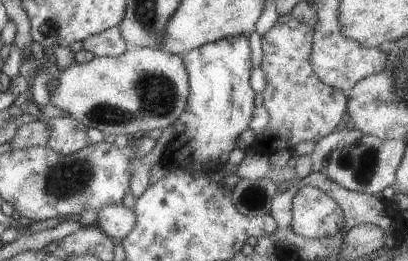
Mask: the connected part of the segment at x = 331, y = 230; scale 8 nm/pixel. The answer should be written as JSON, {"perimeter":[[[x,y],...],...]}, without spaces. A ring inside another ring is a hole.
{"perimeter":[[[307,185],[292,200],[291,228],[301,237],[334,237],[344,227],[344,212],[324,190]]]}

